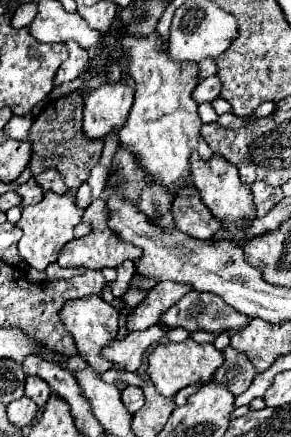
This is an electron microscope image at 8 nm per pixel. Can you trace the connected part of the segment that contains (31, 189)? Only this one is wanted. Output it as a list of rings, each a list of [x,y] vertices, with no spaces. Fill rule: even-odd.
[[[30,177],[26,183],[18,185],[18,189],[16,189],[16,191],[18,191],[18,193],[20,193],[20,197],[22,197],[22,207],[36,205],[36,203],[40,203],[40,201],[42,201],[42,197],[44,197],[44,191],[42,191],[42,187],[36,183],[36,179],[34,179],[34,177]]]

